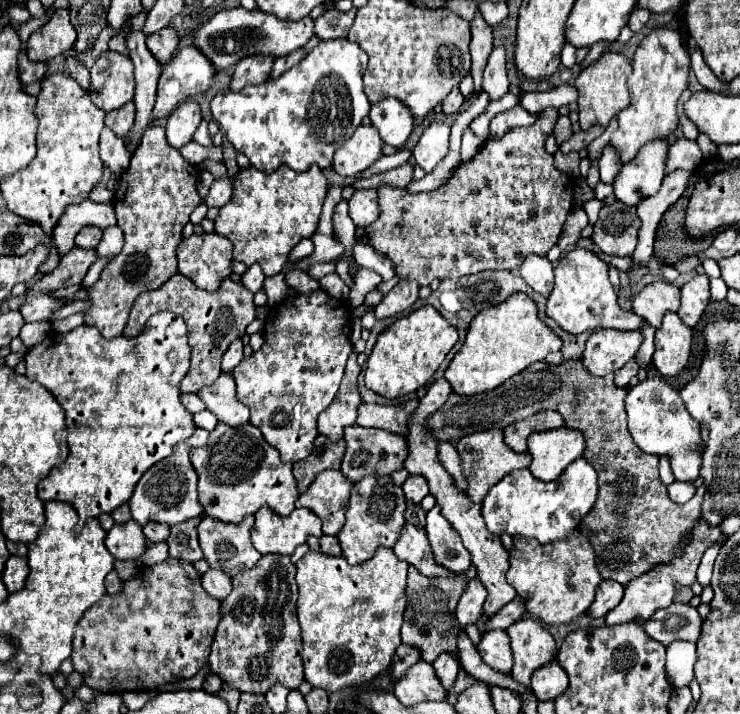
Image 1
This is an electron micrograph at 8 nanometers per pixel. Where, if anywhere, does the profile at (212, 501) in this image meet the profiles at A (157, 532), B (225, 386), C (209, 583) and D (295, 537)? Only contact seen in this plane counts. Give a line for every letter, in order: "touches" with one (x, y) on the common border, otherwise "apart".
A: apart
B: touches (232, 425)
C: apart
D: touches (273, 511)

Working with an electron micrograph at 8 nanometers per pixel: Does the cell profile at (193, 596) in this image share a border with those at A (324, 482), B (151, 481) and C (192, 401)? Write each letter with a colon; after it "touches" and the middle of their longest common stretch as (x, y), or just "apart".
A: apart
B: apart
C: apart

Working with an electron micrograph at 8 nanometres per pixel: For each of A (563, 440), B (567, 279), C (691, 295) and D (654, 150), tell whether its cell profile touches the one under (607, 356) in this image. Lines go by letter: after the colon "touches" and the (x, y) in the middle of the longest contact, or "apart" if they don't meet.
A: apart
B: touches (616, 329)
C: apart
D: apart

